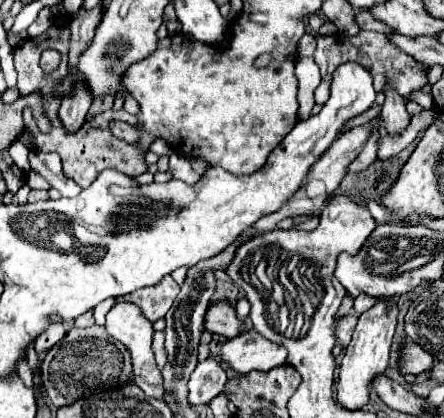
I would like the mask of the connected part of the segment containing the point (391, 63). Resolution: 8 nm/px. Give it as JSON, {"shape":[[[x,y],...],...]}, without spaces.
{"shape":[[[340,32],[330,34],[330,36],[316,36],[316,52],[314,52],[314,60],[320,66],[320,74],[322,74],[322,82],[316,88],[316,102],[324,104],[330,96],[330,82],[332,82],[332,72],[344,64],[344,62],[358,62],[360,66],[364,66],[366,70],[372,72],[372,80],[374,80],[374,88],[382,90],[386,80],[394,82],[394,88],[402,94],[408,96],[412,90],[420,90],[422,86],[428,84],[428,72],[426,66],[416,62],[412,56],[408,56],[406,52],[402,52],[396,44],[390,42],[388,36],[378,34],[378,32],[360,32],[358,36],[350,38],[344,36]]]}

